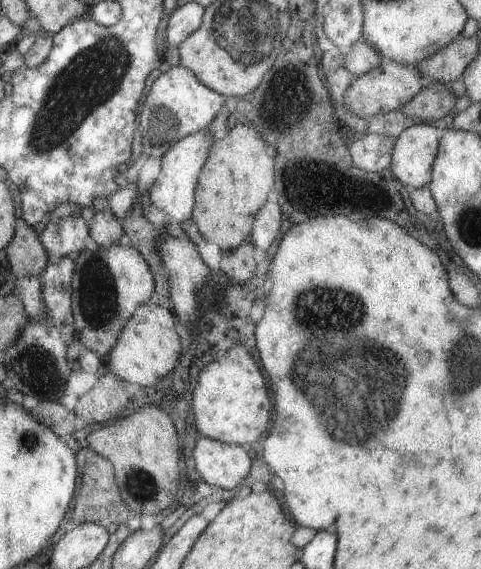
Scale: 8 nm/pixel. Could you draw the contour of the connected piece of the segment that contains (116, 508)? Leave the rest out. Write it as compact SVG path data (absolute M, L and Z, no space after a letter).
M94 453L93 457L85 463L81 481L77 481L76 492L73 493L72 524L77 526L81 523L99 523L108 528L112 523L118 526L126 523L130 515L129 507L125 505L121 491L115 482L115 471L111 461Z

